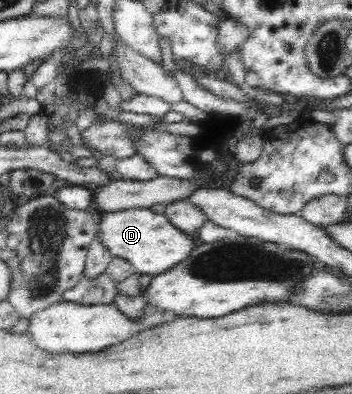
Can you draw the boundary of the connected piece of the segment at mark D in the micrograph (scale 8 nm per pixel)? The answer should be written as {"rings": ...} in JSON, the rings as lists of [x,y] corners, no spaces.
{"rings":[[[150,208],[100,212],[95,236],[100,238],[102,246],[112,258],[126,260],[136,273],[144,275],[158,275],[170,269],[174,263],[180,263],[197,243],[195,236],[183,234],[168,221],[164,213],[155,213]]]}

